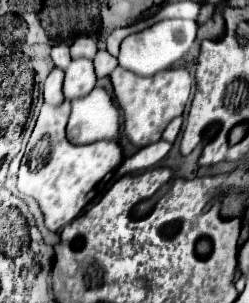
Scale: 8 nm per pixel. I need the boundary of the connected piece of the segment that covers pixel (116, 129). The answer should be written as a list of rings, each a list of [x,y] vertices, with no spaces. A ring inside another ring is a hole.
[[[94,88],[88,96],[72,102],[72,112],[66,128],[72,144],[92,144],[100,140],[120,144],[120,108],[104,90]]]

